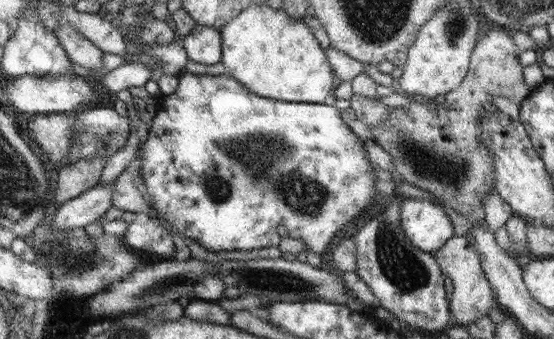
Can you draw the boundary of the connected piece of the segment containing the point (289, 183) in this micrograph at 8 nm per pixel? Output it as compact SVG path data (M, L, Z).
M183 71L178 76L179 85L175 93L165 96L163 99L163 111L159 110L153 117L151 132L144 133L144 140L137 152L137 163L140 165L140 176L144 187L149 193L149 203L152 208L163 215L167 221L185 237L193 239L199 245L209 251L249 251L249 249L261 250L266 247L278 247L283 237L301 239L306 245L305 252L323 255L331 243L345 229L357 221L367 209L375 205L377 189L373 181L374 167L371 165L371 158L364 148L362 141L347 127L343 121L339 109L331 107L331 102L326 104L310 102L287 102L276 101L272 98L261 97L252 93L236 78L221 75L194 74Z

